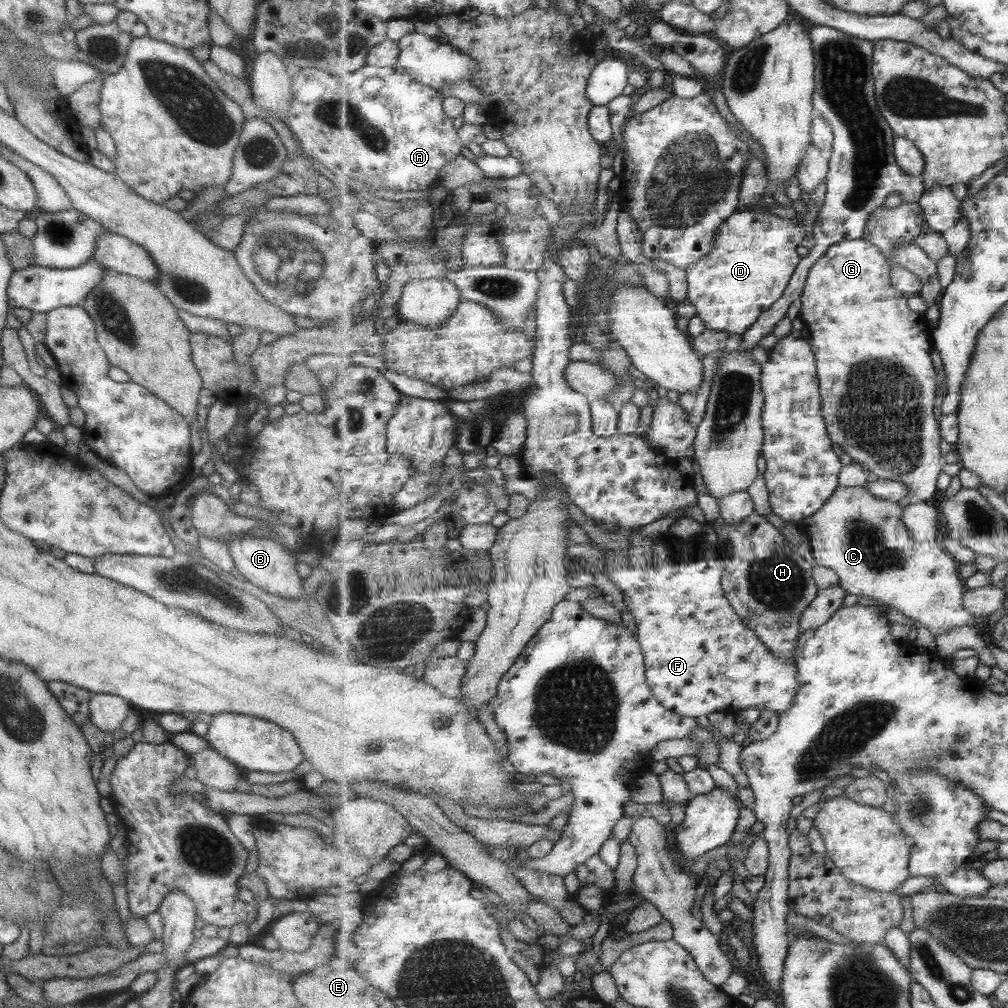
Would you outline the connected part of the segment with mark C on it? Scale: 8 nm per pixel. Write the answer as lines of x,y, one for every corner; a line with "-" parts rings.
839,485
823,508
802,522
806,524
816,564
835,570
839,574
840,586
848,594
873,597
880,605
893,606
904,616
921,622
935,636
975,624
976,616
963,604
966,585
965,579
959,576
959,562
939,538
935,542
915,540
904,518
904,508
899,506
899,502
875,498
871,492
867,492
865,486

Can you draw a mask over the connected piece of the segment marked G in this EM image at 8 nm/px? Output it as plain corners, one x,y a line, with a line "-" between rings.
843,240
843,243
833,245
822,258
812,267
801,296
800,319
808,329
812,349
815,352
817,362
817,374
820,380
820,393
822,396
822,413
828,426
831,440
842,448
842,452
848,454
855,463
863,465
868,472
872,472
882,480
893,480
909,486
909,497
912,501
931,502
933,496
937,496
938,479
941,468
944,465
942,453
941,424
935,418
935,402
937,402
937,370
933,366
933,329
925,315
917,314
907,304
907,297
892,281
892,264
881,252
879,247
874,246
869,240

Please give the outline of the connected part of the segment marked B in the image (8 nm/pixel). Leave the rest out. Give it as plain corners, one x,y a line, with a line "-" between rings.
244,536
242,538
234,538
233,540
225,540
229,555
233,559
234,567
245,577
245,580
257,586
269,594
281,596
281,598
306,597
301,585
302,579
295,571
295,559
279,542
269,538
250,538

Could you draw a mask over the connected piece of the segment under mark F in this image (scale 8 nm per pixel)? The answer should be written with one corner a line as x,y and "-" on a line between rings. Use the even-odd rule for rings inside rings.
623,534
623,537
631,543
631,548
627,550
608,550
605,549
607,557
603,562
604,574
617,587
620,588
624,596
624,604
634,617
637,638
642,644
644,652
644,659
646,660
646,676
648,684
654,696
663,704
664,708
673,710
676,714
683,717
697,718
699,716
709,716
713,712
727,713
736,715
741,710
747,708
770,709
777,714
785,713
794,706
800,685
799,685
799,670
795,658
783,659
775,655
769,647
759,639
758,633
751,629
750,626
743,620
742,616
733,608
730,600
727,598
726,592
723,588
723,575
727,564
720,557
715,557
710,560
703,560
703,558
695,559
697,553
695,552
695,544
688,543
685,539
680,539
673,534
668,534
659,538
646,537
641,534

